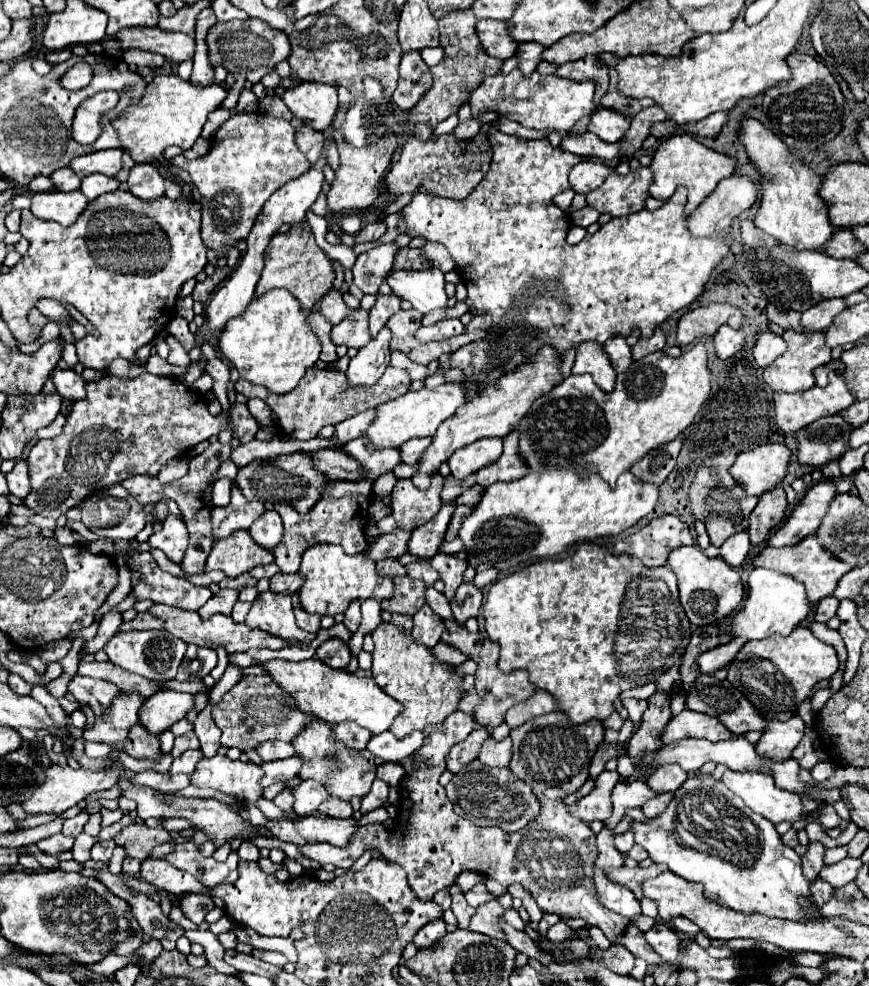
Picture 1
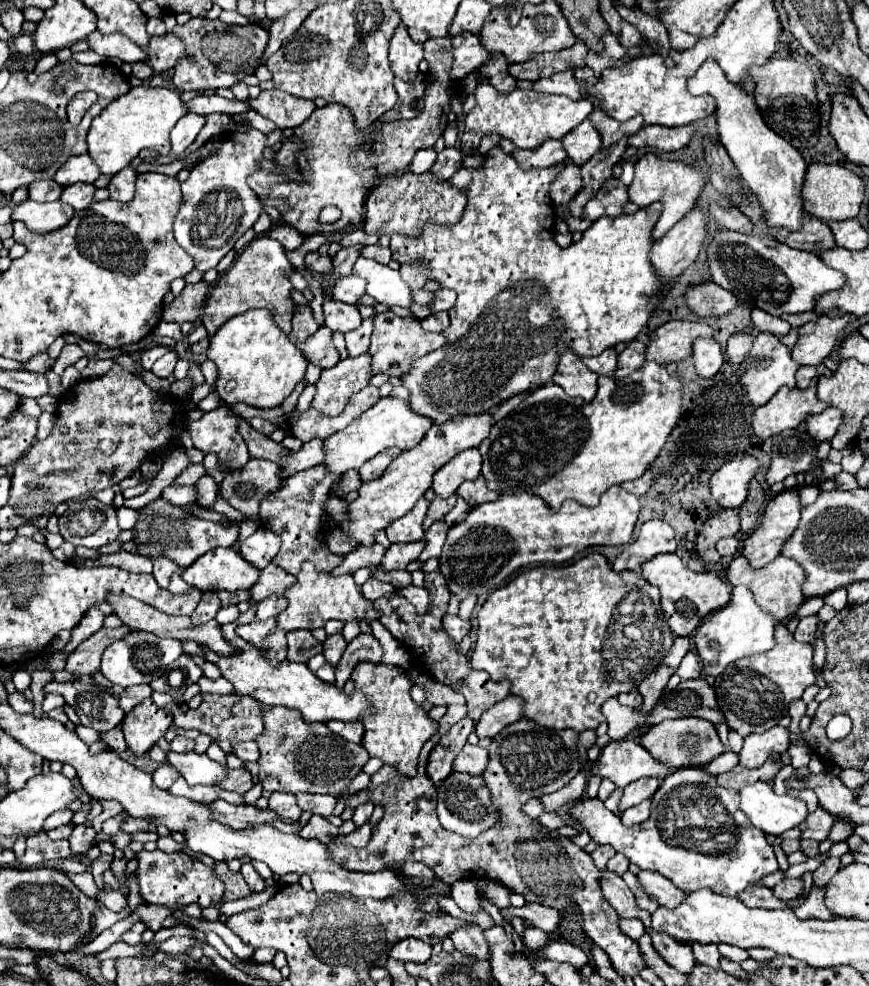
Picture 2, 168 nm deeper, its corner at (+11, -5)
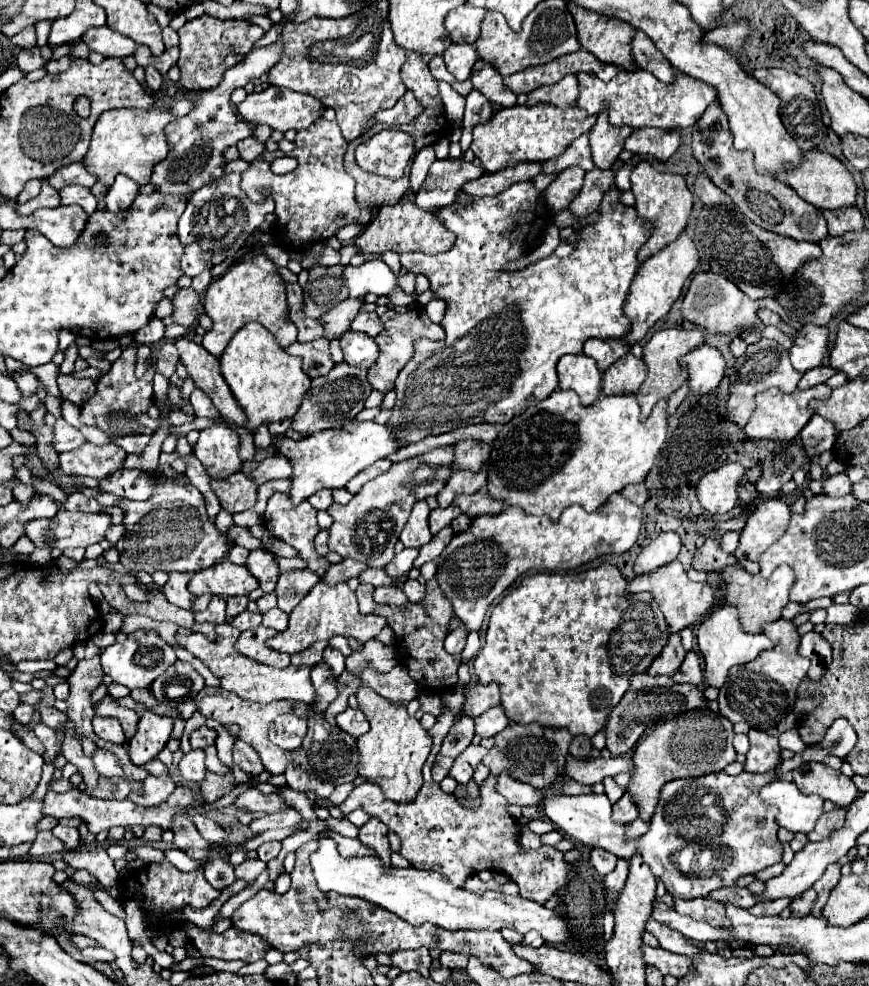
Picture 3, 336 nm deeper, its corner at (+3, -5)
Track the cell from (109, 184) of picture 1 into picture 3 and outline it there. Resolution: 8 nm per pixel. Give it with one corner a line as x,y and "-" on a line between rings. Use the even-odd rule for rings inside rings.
68,186
68,188
60,190
60,198
62,198
62,204
78,204
78,206
82,206
88,216
96,210
96,204
98,204
94,194
84,186

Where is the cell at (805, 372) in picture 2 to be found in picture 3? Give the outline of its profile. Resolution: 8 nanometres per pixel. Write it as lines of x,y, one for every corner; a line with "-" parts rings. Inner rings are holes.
828,366
812,368
812,370
808,370
808,372
802,376
798,388
802,388
802,390
812,388
812,386
816,386
816,384
820,384
820,382
826,382
832,374
834,374
834,372
832,372
832,368
828,368

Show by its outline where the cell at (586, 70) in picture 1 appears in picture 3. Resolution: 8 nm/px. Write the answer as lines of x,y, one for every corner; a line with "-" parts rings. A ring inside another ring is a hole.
574,74
564,76
560,82
552,84
552,86
540,86
536,90
532,90
528,94
528,104
536,104
536,102
552,102
560,108
566,108
566,104
574,104
578,100
580,94
580,86
578,86
578,78

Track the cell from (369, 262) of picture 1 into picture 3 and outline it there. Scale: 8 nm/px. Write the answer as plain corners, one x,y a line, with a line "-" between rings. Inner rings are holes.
346,298
342,300
336,308
332,308
324,320
322,320
322,326
324,326
324,338
332,340
332,338
338,338
342,336
344,332
348,332
350,328
350,322
354,320
354,316
358,314
362,306
362,300
360,298

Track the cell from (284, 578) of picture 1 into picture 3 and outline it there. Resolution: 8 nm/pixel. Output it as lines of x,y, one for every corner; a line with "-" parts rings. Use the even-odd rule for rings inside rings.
272,608
262,614
262,624
268,628
274,628
278,632
284,632
288,628
288,614
282,612
280,608

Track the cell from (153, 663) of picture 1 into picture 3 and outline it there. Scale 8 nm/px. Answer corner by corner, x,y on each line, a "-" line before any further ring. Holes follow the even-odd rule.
136,630
128,634
128,638
122,644
112,644
106,650
102,650
102,670
118,684
124,684
126,688
148,688
158,676
166,672
168,666
176,662
176,650
166,644
156,630

